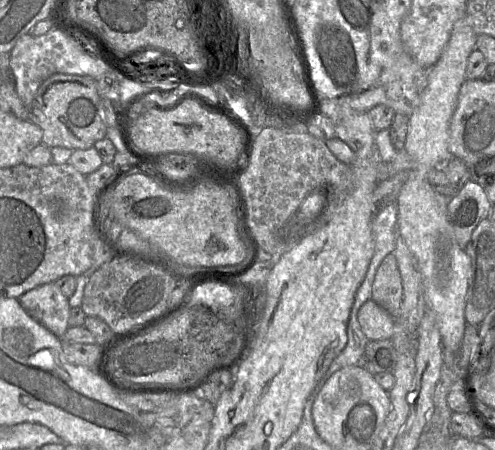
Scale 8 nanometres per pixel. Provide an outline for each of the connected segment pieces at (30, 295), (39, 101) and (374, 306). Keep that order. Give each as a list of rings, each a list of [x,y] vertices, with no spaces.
[[[55,282],[27,291],[18,301],[32,318],[57,337],[62,338],[70,327],[71,307]]]
[[[53,74],[37,90],[28,108],[28,120],[42,129],[42,144],[71,150],[89,149],[106,137],[107,126],[101,118],[101,97],[97,81],[89,76]]]
[[[372,299],[367,300],[358,311],[358,321],[369,340],[385,340],[394,332],[394,318]]]

